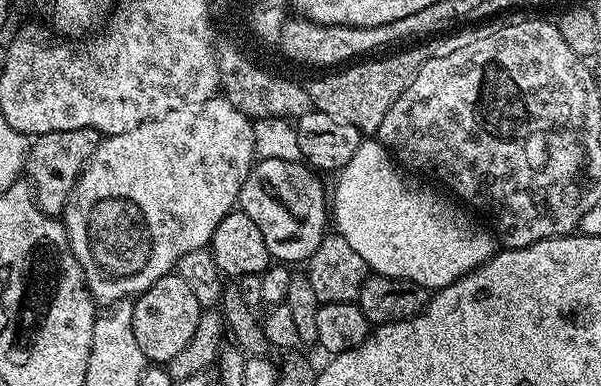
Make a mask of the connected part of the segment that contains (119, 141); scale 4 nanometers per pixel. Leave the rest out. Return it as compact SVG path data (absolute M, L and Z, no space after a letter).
M216 94L197 108L173 110L125 134L100 139L91 163L73 186L61 217L91 296L103 306L131 300L168 275L185 254L207 248L217 226L239 203L239 191L257 157L253 120Z

